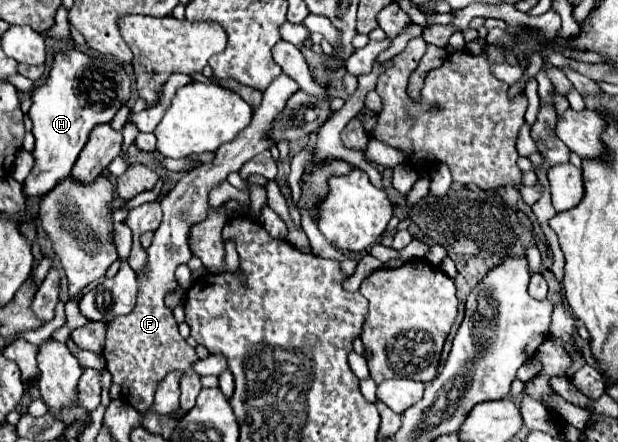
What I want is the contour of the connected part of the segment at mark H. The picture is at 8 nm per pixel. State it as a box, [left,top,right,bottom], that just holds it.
[24,49,132,197]

